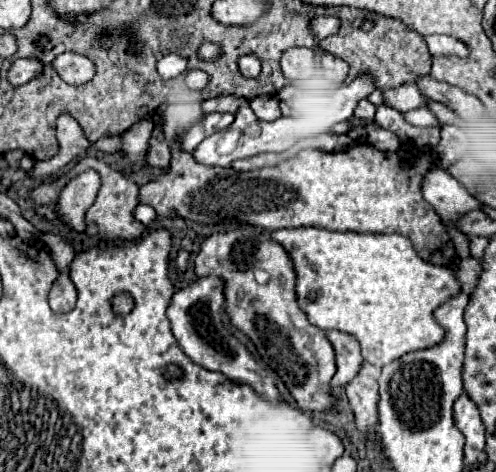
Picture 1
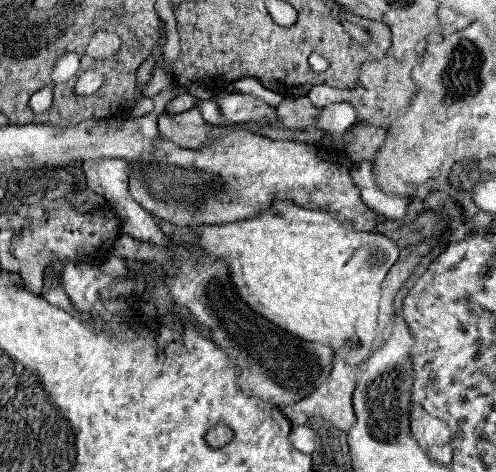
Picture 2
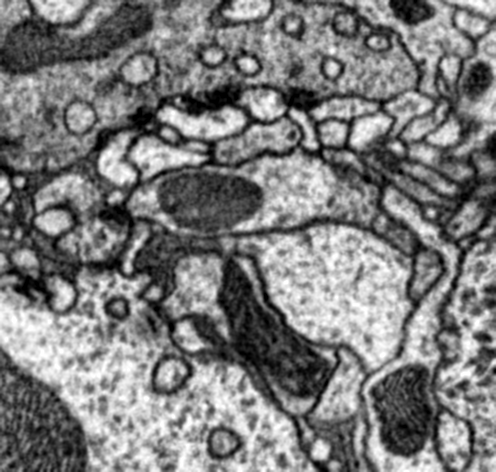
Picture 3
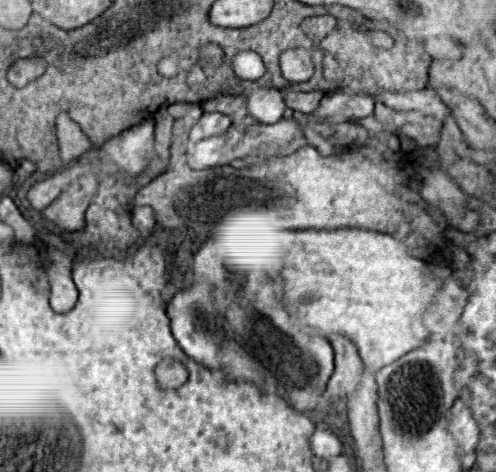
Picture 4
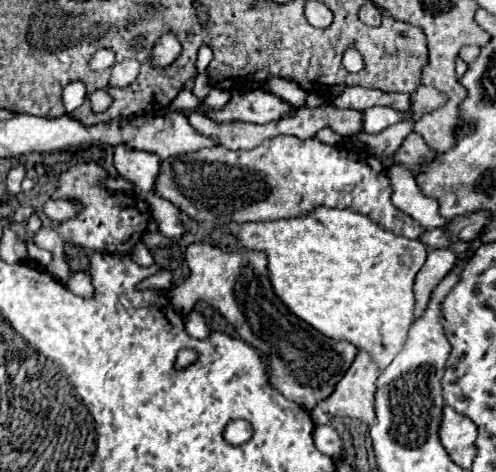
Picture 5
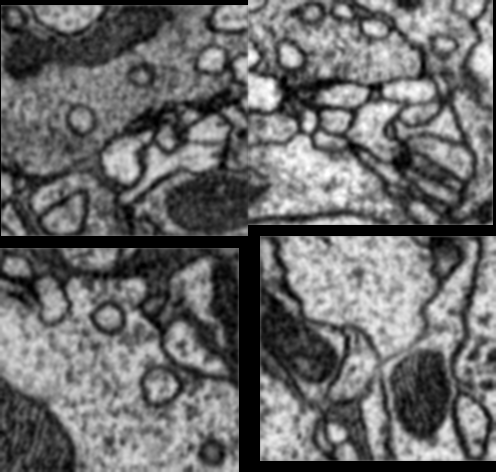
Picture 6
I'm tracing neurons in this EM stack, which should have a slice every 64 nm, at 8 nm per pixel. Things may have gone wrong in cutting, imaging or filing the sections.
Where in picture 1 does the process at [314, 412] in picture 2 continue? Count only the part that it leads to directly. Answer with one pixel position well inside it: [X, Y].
[348, 354]

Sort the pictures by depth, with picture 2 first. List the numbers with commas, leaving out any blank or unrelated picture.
2, 5, 3, 6, 4, 1

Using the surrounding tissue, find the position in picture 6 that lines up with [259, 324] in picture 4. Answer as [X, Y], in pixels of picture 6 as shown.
[271, 312]

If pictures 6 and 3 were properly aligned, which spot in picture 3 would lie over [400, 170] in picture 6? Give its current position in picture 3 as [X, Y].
[404, 182]

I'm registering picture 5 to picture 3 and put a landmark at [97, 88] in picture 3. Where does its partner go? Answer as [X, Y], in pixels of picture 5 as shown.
[119, 72]

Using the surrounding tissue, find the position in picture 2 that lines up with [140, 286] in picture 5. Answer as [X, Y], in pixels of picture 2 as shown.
[115, 292]

